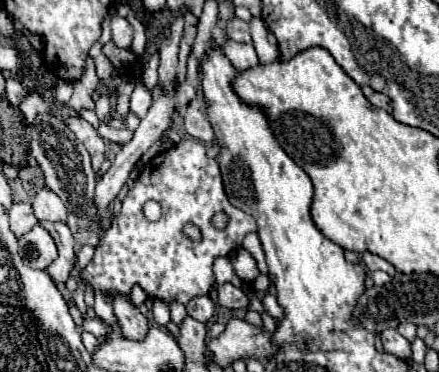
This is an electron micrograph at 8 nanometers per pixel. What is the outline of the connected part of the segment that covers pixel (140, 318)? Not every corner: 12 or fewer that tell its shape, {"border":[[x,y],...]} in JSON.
{"border":[[119,294],[111,298],[123,336],[145,340],[149,320]]}

